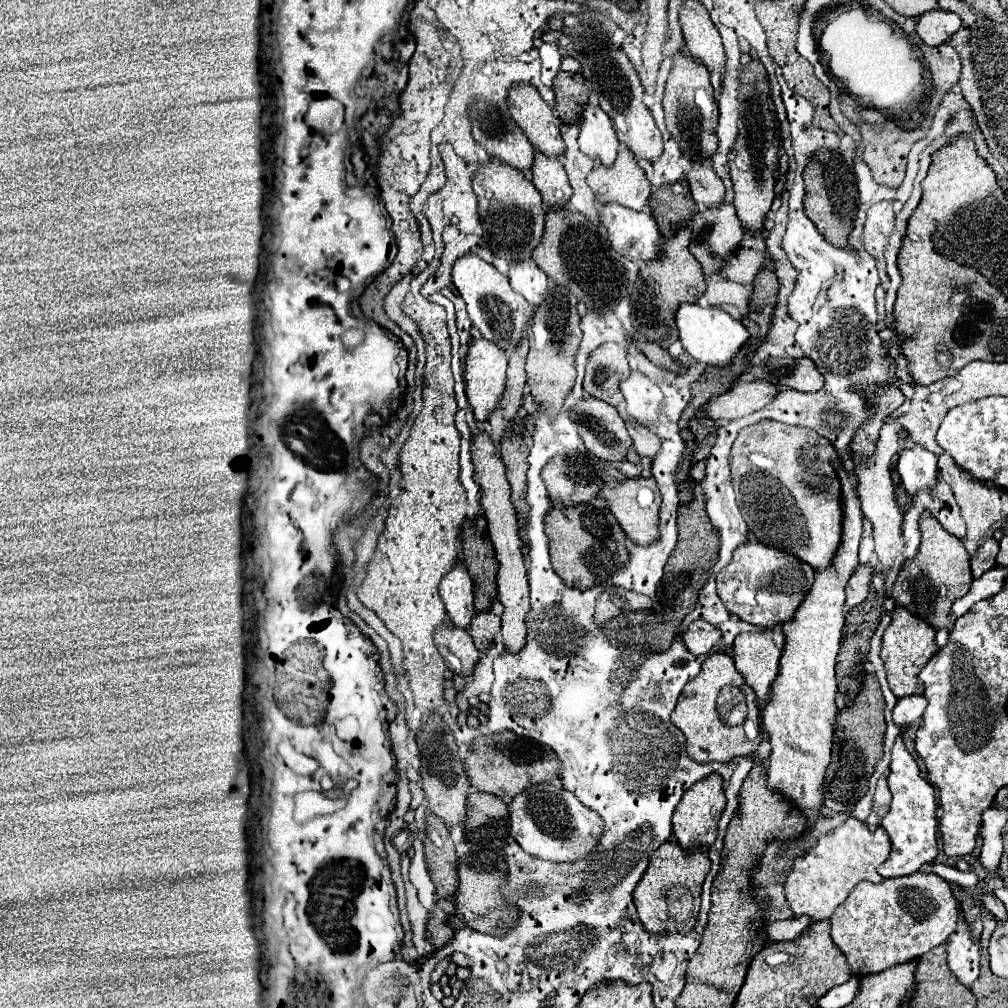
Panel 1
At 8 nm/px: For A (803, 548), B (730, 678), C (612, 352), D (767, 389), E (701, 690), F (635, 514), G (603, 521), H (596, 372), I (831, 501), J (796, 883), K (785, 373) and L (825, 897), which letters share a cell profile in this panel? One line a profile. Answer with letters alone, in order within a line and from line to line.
A I
B E
C H
D
F
G
J L
K

